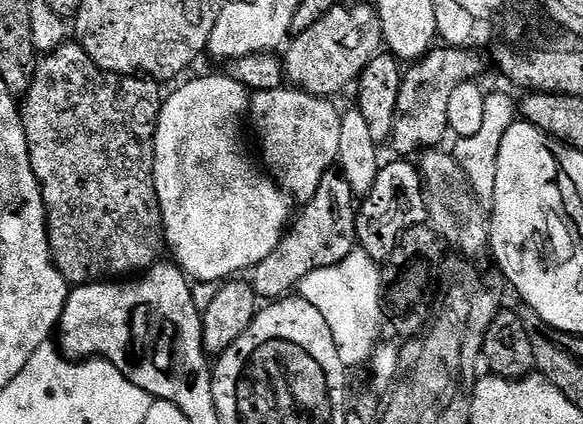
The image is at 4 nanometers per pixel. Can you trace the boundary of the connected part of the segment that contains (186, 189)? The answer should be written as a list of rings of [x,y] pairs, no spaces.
[[[227,73],[205,75],[202,79],[193,79],[190,83],[183,84],[178,91],[173,91],[170,95],[168,92],[164,96],[161,112],[157,118],[157,132],[153,142],[153,176],[161,206],[163,225],[165,226],[165,241],[171,255],[173,251],[174,256],[172,255],[172,258],[177,266],[189,276],[190,280],[196,282],[225,281],[230,277],[240,276],[255,265],[259,265],[259,261],[263,261],[263,257],[267,257],[267,253],[271,253],[275,249],[275,245],[279,245],[282,235],[285,234],[291,223],[291,214],[289,215],[291,200],[289,196],[273,182],[264,170],[245,172],[245,163],[241,160],[240,153],[237,152],[237,142],[241,139],[241,122],[243,124],[246,122],[249,101],[250,96],[247,94],[247,88],[242,83],[230,78]]]

